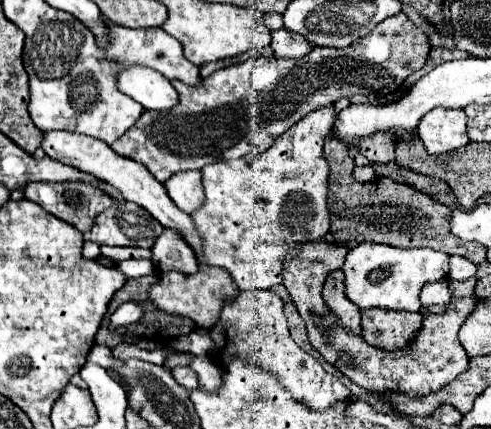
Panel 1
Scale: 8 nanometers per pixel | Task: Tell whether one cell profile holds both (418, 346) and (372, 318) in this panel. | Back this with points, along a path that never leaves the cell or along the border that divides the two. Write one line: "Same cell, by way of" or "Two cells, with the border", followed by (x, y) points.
Two cells, with the border (361, 334), (363, 339), (373, 347), (396, 351), (406, 347), (407, 343), (417, 334), (417, 331), (421, 328), (423, 314)

